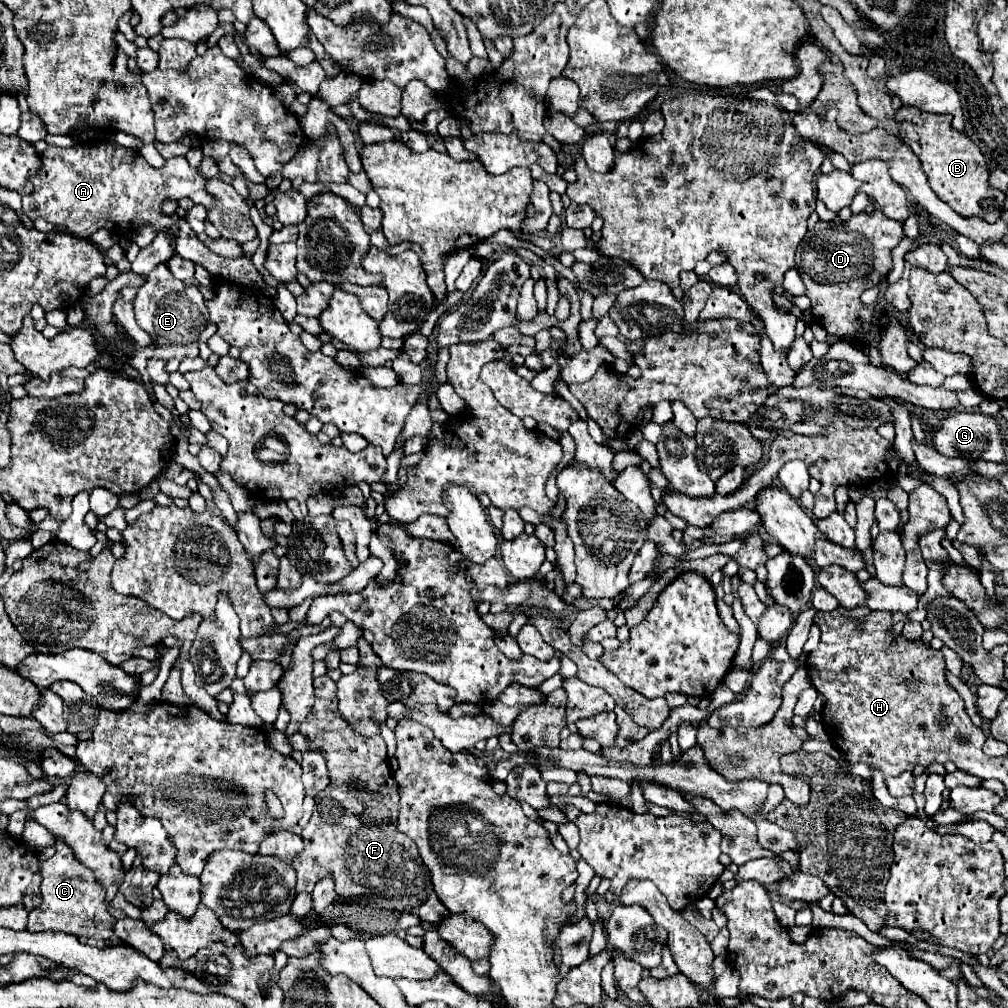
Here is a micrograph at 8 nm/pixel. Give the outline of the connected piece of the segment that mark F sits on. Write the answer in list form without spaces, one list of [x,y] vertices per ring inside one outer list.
[[[320,676],[314,680],[314,690],[316,690],[316,704],[310,712],[310,716],[298,724],[290,722],[286,728],[286,736],[300,732],[302,736],[308,738],[310,750],[320,752],[330,770],[330,786],[326,786],[324,792],[320,792],[314,802],[314,814],[310,822],[302,828],[302,840],[304,840],[304,850],[298,852],[292,860],[292,868],[296,870],[296,892],[312,892],[316,882],[332,876],[336,884],[336,894],[340,898],[358,898],[358,896],[368,896],[368,898],[384,898],[388,910],[396,912],[412,912],[420,914],[426,922],[440,922],[442,916],[448,912],[444,904],[440,904],[436,892],[432,890],[430,874],[428,868],[424,866],[416,844],[400,834],[396,830],[396,820],[398,820],[398,784],[392,776],[392,770],[388,766],[388,756],[386,756],[386,744],[382,736],[362,736],[356,734],[350,724],[342,718],[338,712],[338,698],[336,698],[336,684],[328,676]]]

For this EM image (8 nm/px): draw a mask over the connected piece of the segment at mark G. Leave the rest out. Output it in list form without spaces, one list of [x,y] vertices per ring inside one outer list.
[[[952,414],[948,416],[940,428],[930,436],[930,444],[944,456],[964,458],[964,460],[994,460],[1000,462],[1004,458],[1002,450],[1002,430],[992,416],[984,414]]]

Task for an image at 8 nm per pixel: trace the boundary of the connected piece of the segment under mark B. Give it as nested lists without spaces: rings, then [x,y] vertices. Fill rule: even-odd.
[[[902,108],[896,122],[900,138],[920,158],[930,188],[942,202],[950,204],[950,208],[962,216],[978,216],[988,222],[996,222],[1000,218],[1004,212],[1004,194],[988,184],[988,166],[980,148],[964,132],[952,128],[950,116]]]

